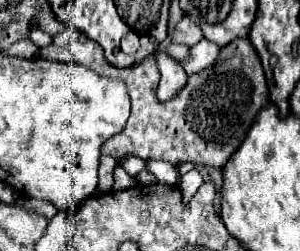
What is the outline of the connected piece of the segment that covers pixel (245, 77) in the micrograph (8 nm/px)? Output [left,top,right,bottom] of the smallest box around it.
[40,39,268,167]

